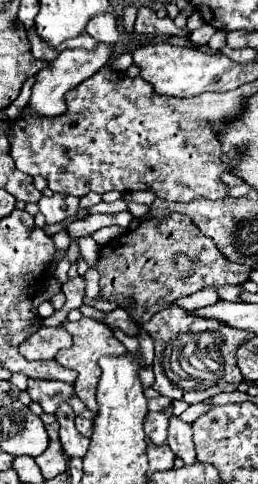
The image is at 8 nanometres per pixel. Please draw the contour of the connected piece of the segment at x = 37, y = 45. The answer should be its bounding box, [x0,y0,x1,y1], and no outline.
[27,28,61,62]

